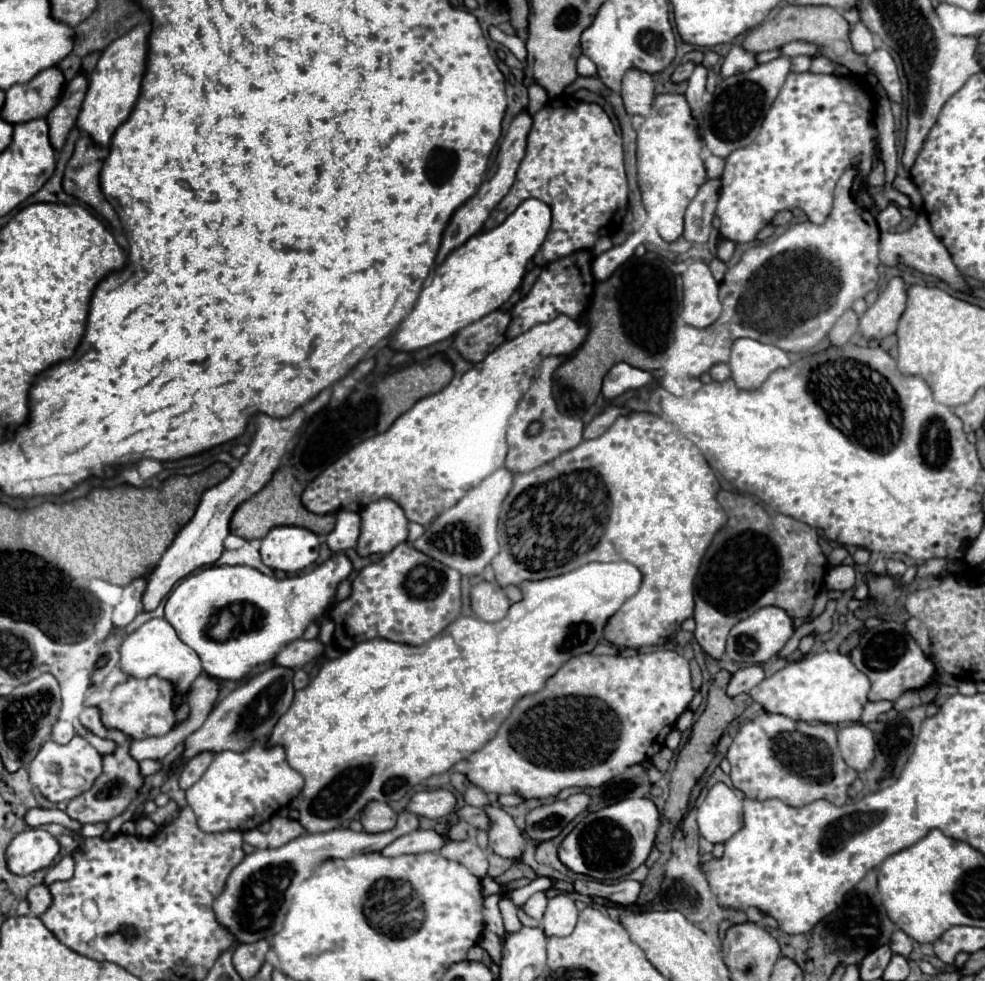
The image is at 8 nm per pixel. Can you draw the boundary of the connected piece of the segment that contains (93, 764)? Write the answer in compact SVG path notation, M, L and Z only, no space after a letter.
M74 736L74 740L66 746L60 746L56 742L44 742L42 750L30 764L30 780L34 786L40 788L40 792L50 802L62 802L72 800L80 796L84 790L92 788L92 782L102 774L102 756L96 752L94 746L90 746L84 738Z

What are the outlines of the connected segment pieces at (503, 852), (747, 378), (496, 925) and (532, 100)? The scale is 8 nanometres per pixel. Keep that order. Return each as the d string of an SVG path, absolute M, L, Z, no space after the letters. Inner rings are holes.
M484 806L486 814L492 820L492 828L488 830L488 840L490 840L490 848L502 856L502 858L512 858L512 860L520 860L522 852L524 852L524 836L520 834L520 830L516 828L514 820L502 810L502 808L492 808L492 806Z
M750 338L736 340L728 360L732 380L736 386L740 386L740 390L758 390L774 370L786 368L790 364L792 362L788 354L778 346L762 344Z
M494 894L494 896L488 896L484 900L484 926L494 932L502 942L506 938L506 930L504 930L504 924L502 924L502 916L500 916L500 910L498 910L498 900L500 900L500 894Z
M533 84L528 88L528 105L526 112L528 112L530 116L534 116L547 102L548 94L540 85Z

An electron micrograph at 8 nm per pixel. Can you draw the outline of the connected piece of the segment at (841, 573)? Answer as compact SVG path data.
M840 564L840 566L834 566L826 578L824 578L824 584L828 590L850 590L856 582L856 570L854 566L846 566L846 564Z

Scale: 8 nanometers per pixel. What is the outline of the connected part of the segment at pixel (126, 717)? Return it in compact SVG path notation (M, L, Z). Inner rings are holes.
M128 678L126 682L114 686L110 692L110 698L98 704L100 720L104 722L104 728L108 730L120 730L122 734L128 734L132 740L144 740L152 736L164 736L174 726L182 724L190 716L190 708L186 700L182 698L180 704L174 704L174 698L178 696L176 686L164 678Z

